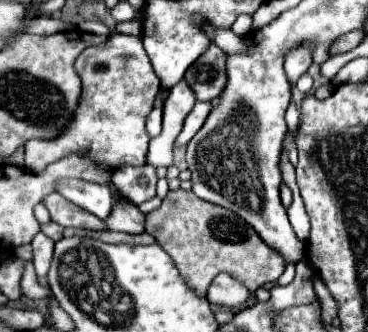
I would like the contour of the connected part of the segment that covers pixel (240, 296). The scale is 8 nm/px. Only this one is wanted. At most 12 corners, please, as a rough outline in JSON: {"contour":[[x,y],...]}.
{"contour":[[226,273],[218,275],[208,301],[226,309],[242,307],[250,291]]}

